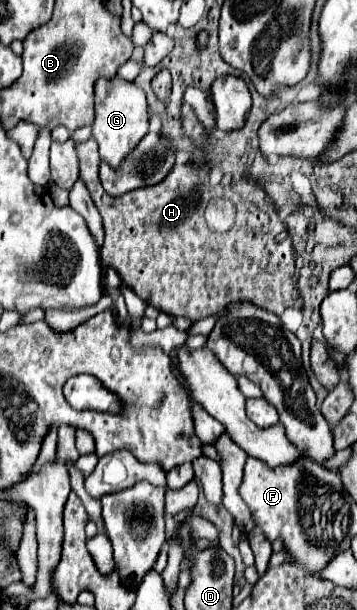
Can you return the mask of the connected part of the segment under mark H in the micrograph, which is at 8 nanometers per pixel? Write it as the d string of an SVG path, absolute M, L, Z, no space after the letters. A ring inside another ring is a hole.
M93 139L85 143L77 143L76 151L79 159L79 177L85 181L95 207L103 217L105 227L105 243L101 249L103 265L113 267L121 281L131 287L137 297L141 297L147 305L171 315L171 317L187 317L191 321L211 317L225 309L235 301L249 301L265 311L275 315L283 315L287 307L303 309L303 299L293 283L293 247L291 237L287 233L285 223L277 215L277 207L273 199L263 191L263 187L253 179L239 179L231 185L217 185L215 189L209 185L209 175L201 175L197 165L175 165L173 171L163 179L163 183L137 189L125 193L121 197L111 197L103 191L99 181L99 153L97 143ZM213 195L233 197L237 207L237 221L227 233L215 233L207 227L203 219L203 211Z

